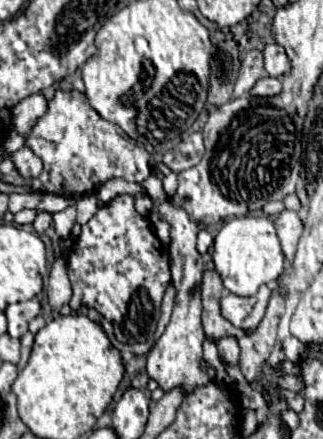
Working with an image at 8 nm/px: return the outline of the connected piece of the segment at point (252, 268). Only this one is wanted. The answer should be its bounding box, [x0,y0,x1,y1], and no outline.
[213,217,285,295]

